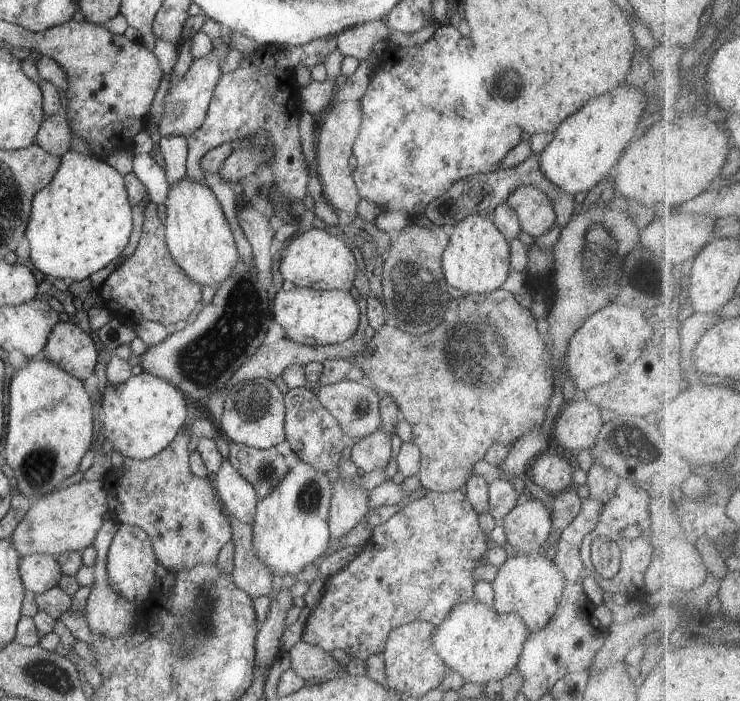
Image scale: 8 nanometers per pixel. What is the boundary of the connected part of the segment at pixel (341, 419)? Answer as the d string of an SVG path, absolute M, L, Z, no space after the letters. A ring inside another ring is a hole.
M340 381L321 385L317 397L319 403L340 423L342 430L350 438L363 439L374 431L380 430L379 402L382 399L382 394L366 382Z

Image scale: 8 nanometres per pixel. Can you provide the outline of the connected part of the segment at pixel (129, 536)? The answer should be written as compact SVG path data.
M120 524L109 546L107 556L108 584L124 600L136 600L136 596L148 596L156 582L157 558L150 536L140 527Z

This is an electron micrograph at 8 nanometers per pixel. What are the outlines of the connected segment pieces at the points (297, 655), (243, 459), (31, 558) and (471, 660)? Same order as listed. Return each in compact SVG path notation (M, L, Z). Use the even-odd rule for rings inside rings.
M302 639L290 648L288 656L290 656L291 668L304 680L314 680L328 672L342 670L330 653L320 650L316 645L304 644Z
M228 443L230 464L254 487L259 499L266 498L290 470L284 456L274 447L255 449L242 443Z
M48 553L21 556L19 573L24 588L32 590L34 594L56 587L63 574L58 561Z
M472 598L455 606L441 624L437 626L436 632L433 633L433 647L442 662L455 673L458 673L466 683L488 684L490 680L502 680L510 673L518 672L517 664L527 636L527 626L516 613L496 612L493 608Z

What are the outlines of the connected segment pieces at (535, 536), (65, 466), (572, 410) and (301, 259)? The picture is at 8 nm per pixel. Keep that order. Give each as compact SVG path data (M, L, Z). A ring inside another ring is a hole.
M526 502L517 505L502 520L505 538L515 551L537 551L539 546L546 545L552 530L551 512L541 502Z
M46 358L30 359L23 369L16 371L8 388L8 422L4 436L3 457L6 464L14 470L13 486L20 490L20 495L33 500L62 488L62 482L76 474L80 460L94 442L94 414L92 414L91 396L86 393L83 382L67 373Z
M588 398L570 400L555 417L551 432L560 446L578 453L594 448L603 424L600 406Z
M311 228L303 233L297 233L282 258L279 267L285 280L290 280L295 287L308 287L323 291L352 291L356 278L357 252L336 236L322 229Z

